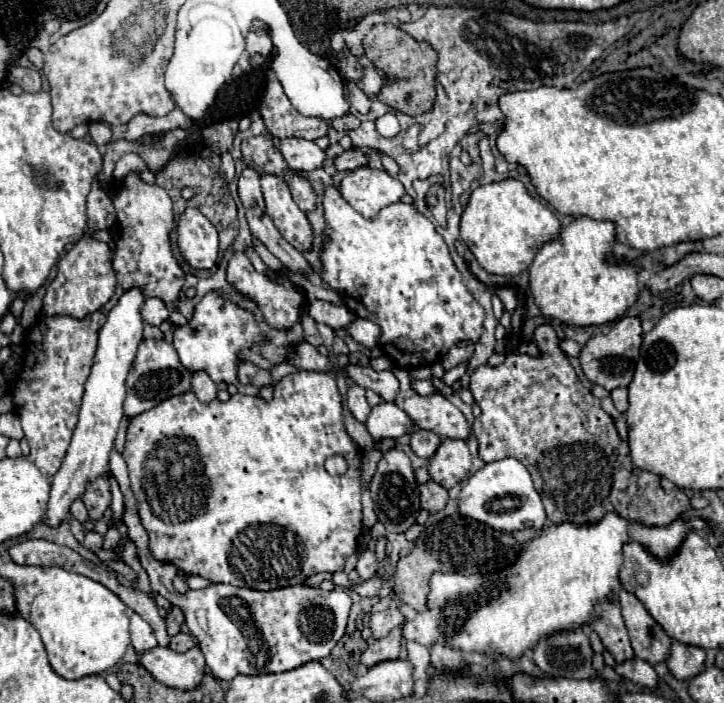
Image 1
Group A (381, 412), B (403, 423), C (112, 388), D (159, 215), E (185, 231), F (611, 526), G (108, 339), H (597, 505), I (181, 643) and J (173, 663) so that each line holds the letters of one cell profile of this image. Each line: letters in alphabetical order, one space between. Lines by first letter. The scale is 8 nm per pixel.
A B
C G
D
E
F
H
I
J

